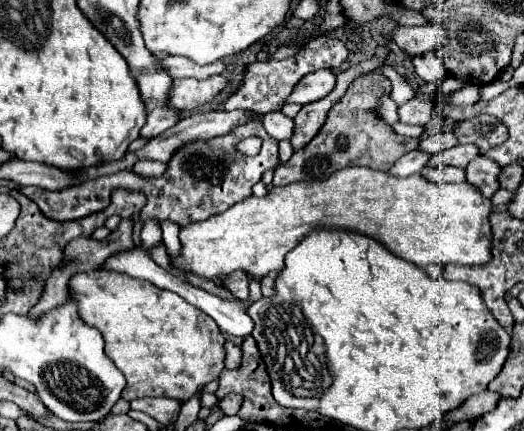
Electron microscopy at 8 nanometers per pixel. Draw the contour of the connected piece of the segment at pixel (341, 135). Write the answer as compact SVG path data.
M383 72L359 74L343 94L343 98L329 110L325 124L317 136L301 150L295 150L289 162L279 166L273 176L273 186L287 186L299 180L325 180L347 166L369 166L375 170L389 170L403 154L417 150L417 138L405 138L397 134L385 120L381 120L377 108L379 98L391 94L391 80Z

